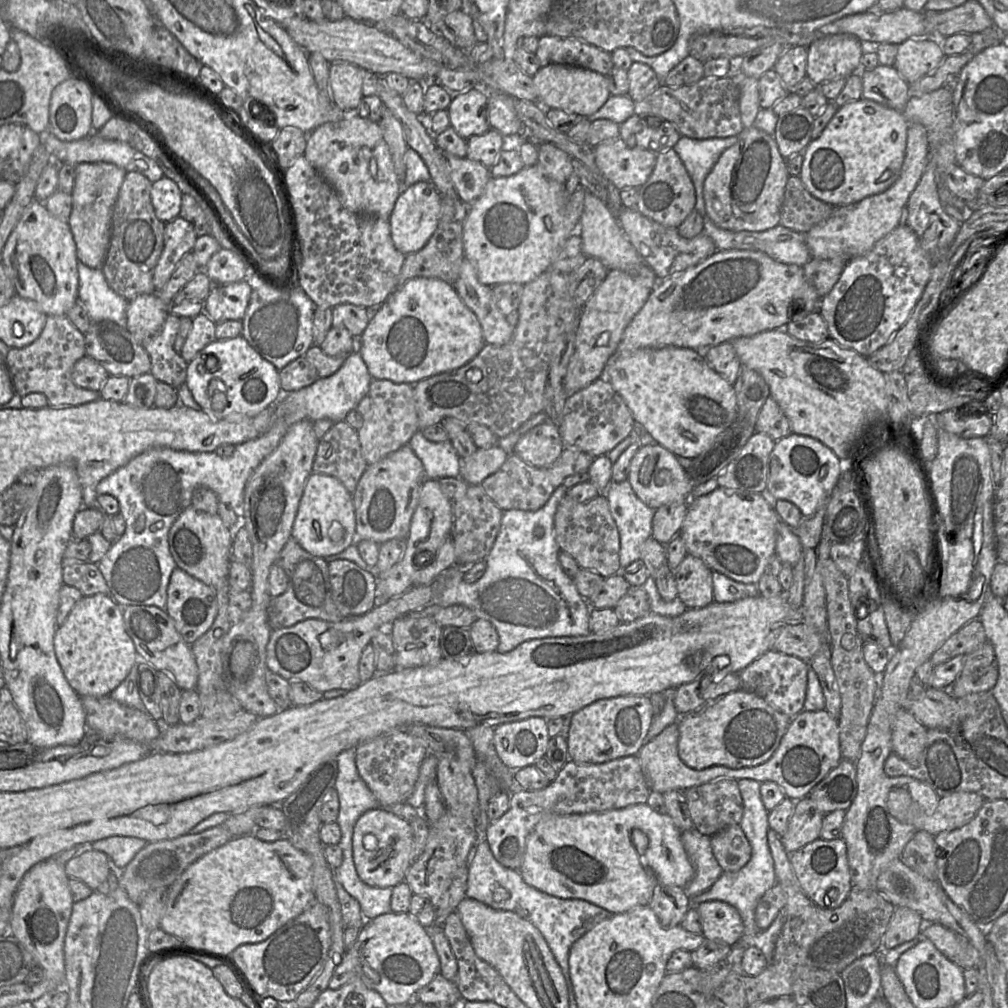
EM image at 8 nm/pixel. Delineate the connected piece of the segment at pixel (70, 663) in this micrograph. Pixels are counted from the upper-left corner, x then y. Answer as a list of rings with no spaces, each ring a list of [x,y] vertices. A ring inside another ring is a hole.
[[[109,594],[83,596],[74,605],[64,623],[56,630],[54,650],[67,682],[80,697],[109,695],[127,677],[133,665],[137,664],[135,645],[124,626],[123,607],[118,605]]]

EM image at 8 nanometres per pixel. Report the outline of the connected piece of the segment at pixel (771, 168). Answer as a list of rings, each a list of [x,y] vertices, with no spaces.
[[[754,126],[744,128],[737,137],[737,142],[721,154],[704,181],[705,214],[717,227],[724,230],[733,232],[766,231],[780,224],[785,188],[790,176],[786,159],[780,154],[774,136]]]

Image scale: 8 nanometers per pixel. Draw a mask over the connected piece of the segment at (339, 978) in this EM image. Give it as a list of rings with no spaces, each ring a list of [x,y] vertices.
[[[389,912],[364,920],[356,941],[351,948],[345,950],[341,962],[335,968],[328,988],[338,989],[352,978],[359,978],[367,988],[378,992],[388,1006],[395,1006],[411,1002],[416,992],[429,984],[439,971],[440,962],[429,930],[408,912]]]

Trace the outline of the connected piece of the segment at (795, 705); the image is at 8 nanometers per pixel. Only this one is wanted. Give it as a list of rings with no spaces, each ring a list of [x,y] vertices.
[[[770,650],[755,659],[739,673],[740,690],[755,694],[774,709],[792,719],[804,710],[808,668],[807,661]]]

